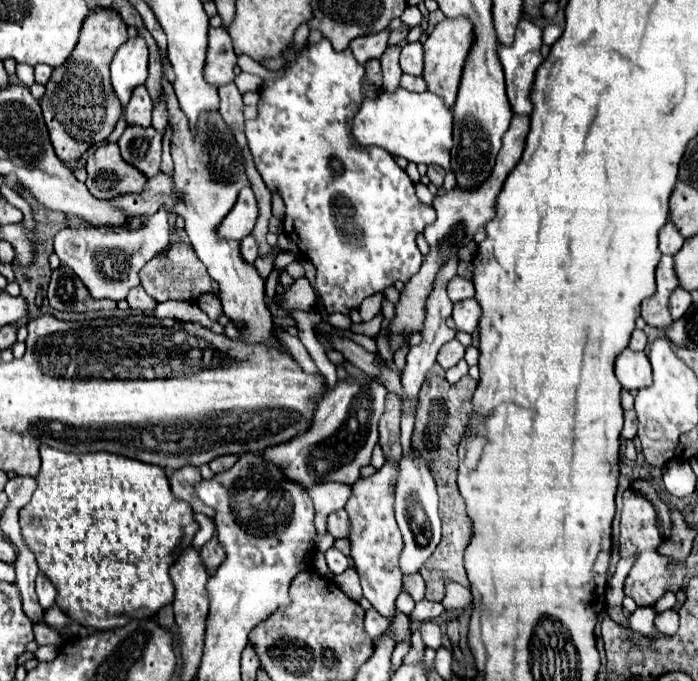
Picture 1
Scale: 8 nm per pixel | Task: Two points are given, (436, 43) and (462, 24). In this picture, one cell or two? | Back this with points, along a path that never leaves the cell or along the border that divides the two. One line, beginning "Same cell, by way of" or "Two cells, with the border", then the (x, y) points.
Same cell, by way of (448, 30)

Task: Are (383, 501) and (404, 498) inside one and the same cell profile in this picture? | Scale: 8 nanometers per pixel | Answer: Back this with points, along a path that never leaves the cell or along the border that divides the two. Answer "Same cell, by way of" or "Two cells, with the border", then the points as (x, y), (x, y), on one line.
Two cells, with the border (398, 464), (398, 474), (394, 489), (394, 515), (404, 540), (404, 548), (401, 552), (399, 562), (402, 570), (402, 575), (405, 576)

